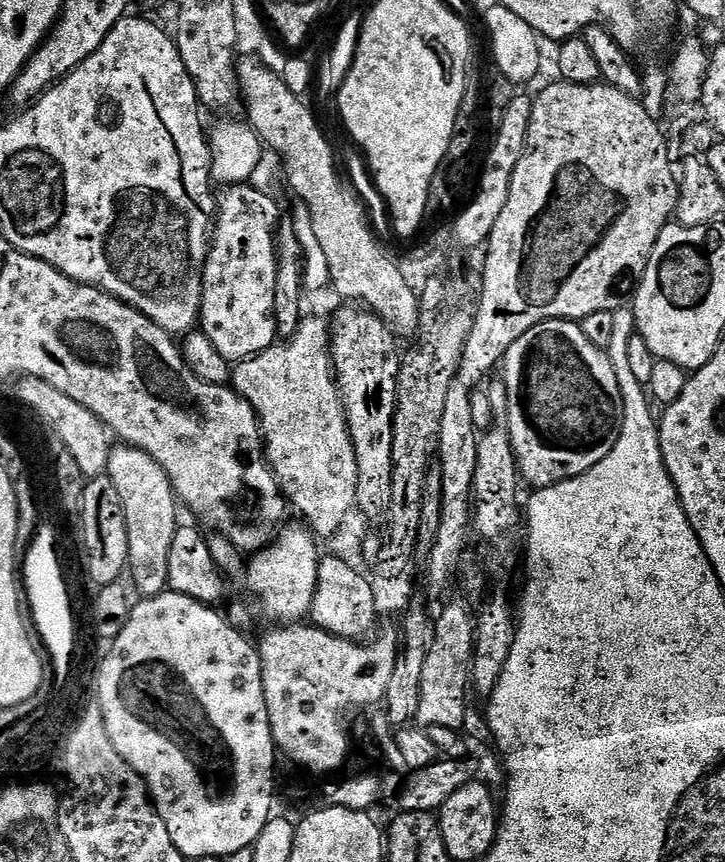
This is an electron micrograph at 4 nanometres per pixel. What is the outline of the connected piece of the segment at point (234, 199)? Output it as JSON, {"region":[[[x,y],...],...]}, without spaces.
{"region":[[[228,186],[218,196],[218,211],[210,233],[208,261],[204,264],[204,293],[200,299],[199,327],[214,349],[229,362],[257,356],[277,343],[276,315],[276,233],[278,215],[271,195],[258,193],[251,186]]]}

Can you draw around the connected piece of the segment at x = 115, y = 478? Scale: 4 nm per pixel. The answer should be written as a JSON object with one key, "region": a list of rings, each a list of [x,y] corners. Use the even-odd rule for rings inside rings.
{"region":[[[116,446],[111,449],[106,475],[116,489],[116,499],[124,510],[124,522],[128,531],[128,568],[132,572],[132,584],[137,597],[160,596],[168,588],[168,563],[170,542],[178,527],[176,521],[177,497],[168,476],[137,448]]]}

